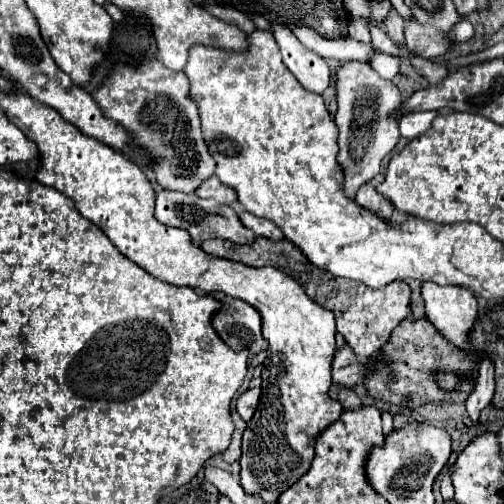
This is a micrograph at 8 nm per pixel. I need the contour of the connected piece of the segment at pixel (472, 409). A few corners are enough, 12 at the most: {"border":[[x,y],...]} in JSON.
{"border":[[493,362],[479,366],[475,392],[465,402],[473,424],[491,402],[495,387]]}

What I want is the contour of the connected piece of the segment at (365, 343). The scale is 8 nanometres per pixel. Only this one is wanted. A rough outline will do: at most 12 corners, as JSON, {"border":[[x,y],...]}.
{"border":[[357,280],[321,294],[359,358],[377,358],[411,316],[411,290]]}

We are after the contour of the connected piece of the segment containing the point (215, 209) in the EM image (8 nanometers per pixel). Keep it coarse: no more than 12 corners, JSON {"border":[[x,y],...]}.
{"border":[[161,190],[155,218],[195,244],[251,244],[235,208]]}

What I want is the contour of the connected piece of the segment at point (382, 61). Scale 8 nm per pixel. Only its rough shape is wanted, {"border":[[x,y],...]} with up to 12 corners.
{"border":[[377,52],[371,68],[389,80],[399,72],[401,58]]}

